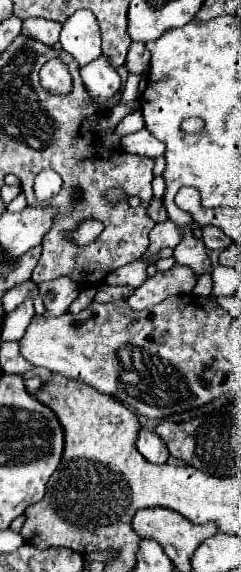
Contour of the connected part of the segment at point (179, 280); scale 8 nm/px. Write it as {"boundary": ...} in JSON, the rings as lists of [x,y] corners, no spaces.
{"boundary":[[[173,266],[169,272],[155,274],[147,278],[129,298],[127,304],[131,310],[147,310],[153,304],[163,302],[169,296],[185,296],[191,294],[197,284],[195,274],[189,268]]]}

